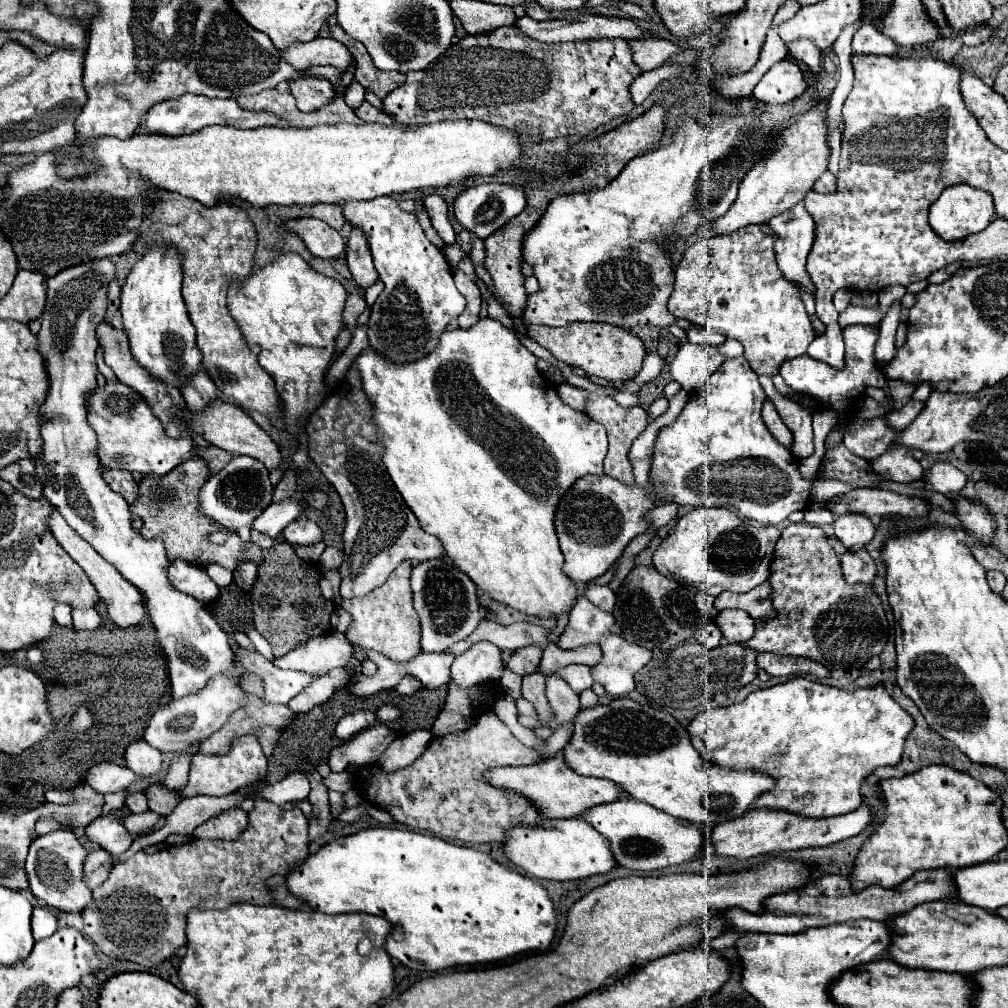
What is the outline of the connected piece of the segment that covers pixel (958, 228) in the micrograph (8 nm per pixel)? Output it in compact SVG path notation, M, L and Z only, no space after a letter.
M966 184L946 188L940 194L940 198L930 206L930 216L928 216L932 230L946 242L958 242L970 234L982 232L992 220L994 220L992 196L984 190L978 190L978 188L972 188Z

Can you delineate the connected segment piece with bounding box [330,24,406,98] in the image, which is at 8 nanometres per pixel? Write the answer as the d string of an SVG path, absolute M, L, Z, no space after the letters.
M338 24L330 26L330 36L336 38L338 42L342 42L352 52L352 56L356 58L356 64L358 64L354 78L366 90L372 90L378 98L384 98L388 92L392 92L394 88L398 88L406 82L406 74L402 74L402 72L382 72L382 70L378 70L372 64L372 58L368 56L368 50L358 40L350 38Z

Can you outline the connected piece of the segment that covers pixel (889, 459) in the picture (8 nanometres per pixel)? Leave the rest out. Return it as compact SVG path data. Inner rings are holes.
M902 448L884 452L880 458L870 462L870 468L874 474L890 478L892 482L914 482L924 472L920 462Z

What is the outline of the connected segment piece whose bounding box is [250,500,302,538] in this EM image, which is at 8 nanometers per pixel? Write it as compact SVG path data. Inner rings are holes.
M284 500L280 503L272 502L263 512L250 524L252 530L262 532L270 538L278 538L282 530L300 516L302 508L298 500Z

